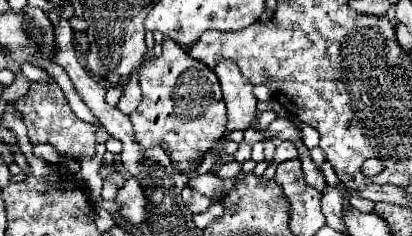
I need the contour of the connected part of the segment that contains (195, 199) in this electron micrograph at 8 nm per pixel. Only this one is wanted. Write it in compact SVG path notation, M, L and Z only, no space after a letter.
M186 187L186 189L182 191L182 201L184 201L184 205L186 205L192 213L204 213L204 211L210 207L210 201L208 201L202 193L198 193L196 189L192 189L192 187Z

